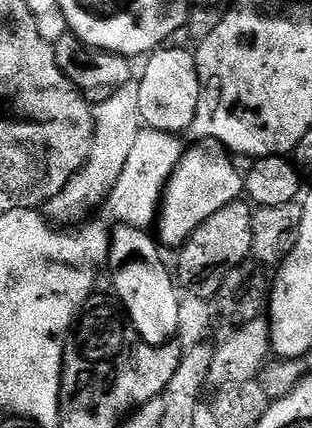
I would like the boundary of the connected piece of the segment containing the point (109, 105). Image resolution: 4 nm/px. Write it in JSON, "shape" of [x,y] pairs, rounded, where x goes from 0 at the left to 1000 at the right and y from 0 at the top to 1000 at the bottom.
{"shape":[[[439,189],[410,194],[349,234],[298,250],[298,278],[311,285],[298,322],[298,362],[272,379],[266,395],[240,414],[228,414],[202,451],[163,460],[163,470],[138,486],[141,500],[173,523],[256,526],[276,519],[308,495],[298,491],[308,484],[314,491],[369,442],[369,423],[381,423],[394,404],[394,386],[407,386],[407,367],[420,367],[420,348],[458,301],[446,259],[446,208],[449,199]]]}

